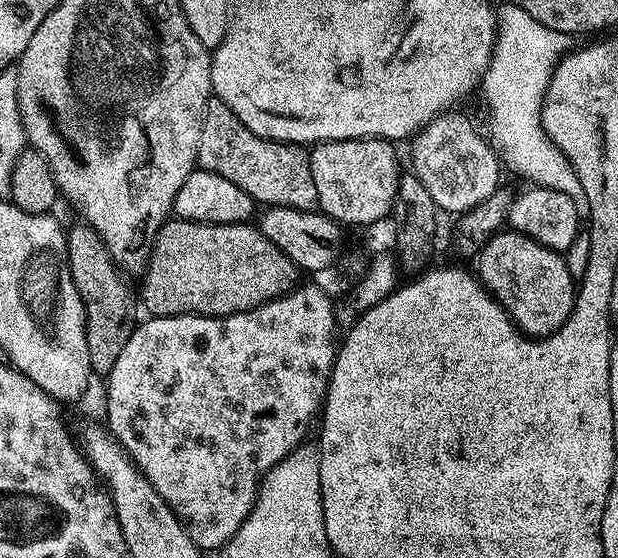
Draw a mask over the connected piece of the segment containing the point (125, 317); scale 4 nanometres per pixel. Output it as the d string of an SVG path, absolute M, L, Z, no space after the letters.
M80 224L81 226L68 227L65 235L65 261L69 264L69 271L71 272L71 280L81 300L83 308L85 309L85 331L87 332L87 352L89 353L89 369L94 375L101 374L107 376L111 372L111 368L115 368L115 360L119 360L119 352L123 352L123 348L127 348L127 340L131 340L133 331L135 329L135 321L133 322L133 302L135 306L135 298L129 295L129 286L124 282L122 271L119 269L116 262L114 262L111 255L109 255L109 248L103 244L103 240L99 235L93 231L93 227L88 224Z

